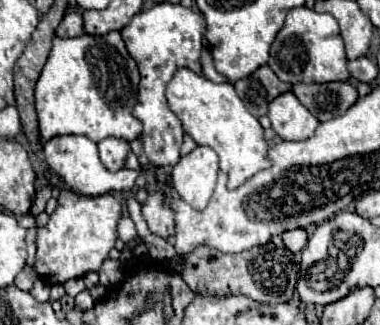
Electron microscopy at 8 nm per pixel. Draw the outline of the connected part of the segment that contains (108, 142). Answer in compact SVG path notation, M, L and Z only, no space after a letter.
M103 138L101 142L97 142L97 148L99 148L101 162L109 172L121 170L131 152L129 142L121 140L121 138Z

